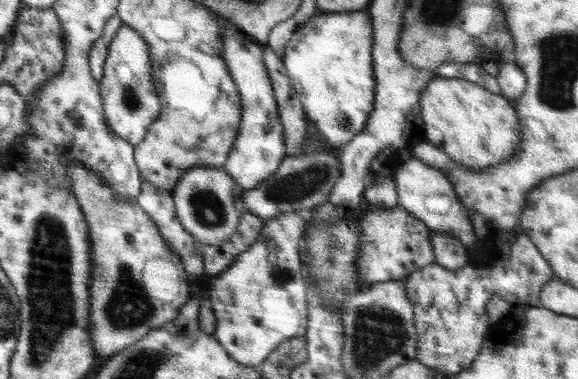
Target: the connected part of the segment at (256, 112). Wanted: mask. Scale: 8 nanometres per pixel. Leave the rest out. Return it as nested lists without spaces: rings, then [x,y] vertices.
[[[231,22],[222,25],[222,57],[239,89],[242,107],[238,136],[222,167],[245,191],[257,187],[270,175],[275,175],[281,160],[288,156],[283,143],[283,126],[279,121],[277,100],[263,63],[262,51],[262,44],[244,35]]]

